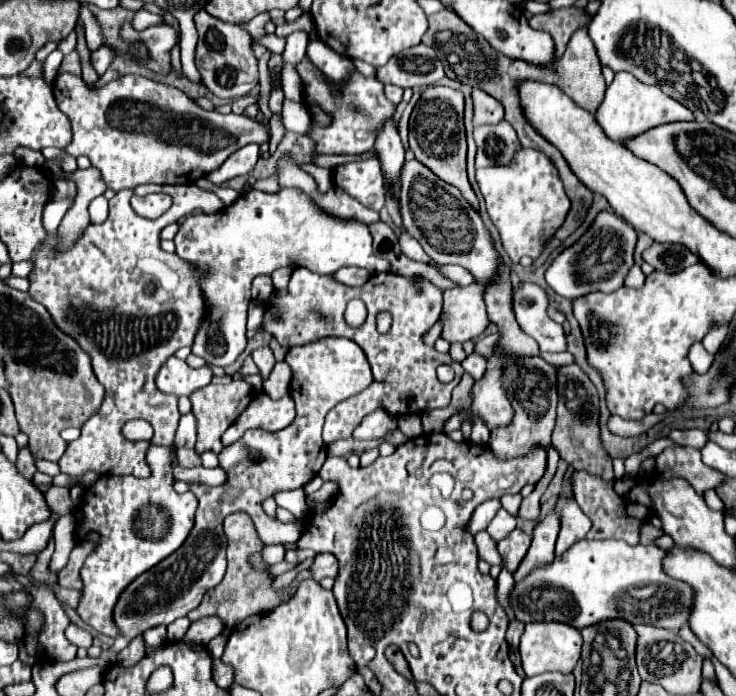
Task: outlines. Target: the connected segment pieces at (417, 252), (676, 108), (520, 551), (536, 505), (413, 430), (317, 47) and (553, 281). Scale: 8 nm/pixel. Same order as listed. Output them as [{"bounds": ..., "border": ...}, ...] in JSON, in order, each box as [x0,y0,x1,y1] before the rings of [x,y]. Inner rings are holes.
[{"bounds":[400,225,430,263],"border":[[[400,225],[400,229],[402,229],[402,235],[400,235],[400,249],[402,249],[402,253],[408,259],[430,263],[430,257],[428,257],[428,253],[424,253],[424,249],[420,247],[420,243],[412,235],[408,235],[408,231],[402,225]]]},{"bounds":[596,71,694,145],"border":[[[620,71],[614,75],[614,81],[606,87],[606,97],[596,111],[596,121],[612,141],[626,145],[626,141],[630,141],[632,137],[638,137],[638,133],[644,133],[646,129],[654,129],[656,125],[694,121],[694,114],[678,101],[674,101],[672,97],[664,95],[660,87],[646,85],[636,77],[632,77],[632,73]]]},{"bounds":[498,529,530,573],"border":[[[514,529],[508,537],[504,537],[498,543],[498,553],[502,557],[502,567],[508,569],[510,573],[514,573],[518,569],[520,561],[524,559],[528,547],[530,547],[530,535],[526,535],[520,529]]]},{"bounds":[518,445,560,521],"border":[[[550,445],[550,447],[548,447],[548,465],[546,465],[546,473],[544,473],[544,477],[536,483],[534,491],[532,491],[526,499],[522,499],[520,513],[518,513],[520,517],[524,517],[524,519],[528,519],[528,521],[538,521],[538,517],[540,517],[540,497],[544,495],[548,483],[552,481],[552,477],[554,477],[554,473],[556,473],[558,459],[560,459],[558,451]]]},{"bounds":[398,415,422,439],"border":[[[402,415],[398,417],[398,429],[408,437],[408,439],[414,439],[418,435],[422,435],[422,421],[418,415]]]},{"bounds":[306,39,356,83],"border":[[[310,39],[308,47],[306,47],[306,55],[310,57],[310,61],[336,83],[344,83],[356,71],[354,63],[338,53],[334,53],[332,49],[328,49],[326,45],[322,45],[318,39]]]},{"bounds":[546,211,638,299],"border":[[[600,211],[594,219],[594,223],[590,225],[590,229],[570,247],[566,247],[554,261],[552,265],[546,269],[546,283],[562,297],[566,299],[576,299],[576,297],[582,297],[586,293],[592,293],[592,291],[606,291],[606,293],[612,293],[616,289],[620,289],[624,285],[624,277],[628,275],[628,271],[632,269],[634,265],[634,247],[636,247],[636,241],[638,241],[638,233],[632,225],[628,225],[622,217],[614,215],[614,213],[608,213],[608,211]],[[612,237],[618,237],[620,241],[620,259],[614,261],[616,263],[616,271],[600,271],[596,269],[598,265],[602,265],[602,253],[604,249],[608,247],[610,239]]]}]

